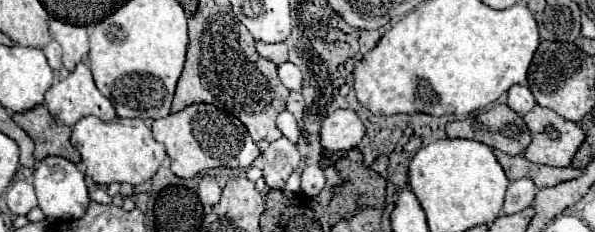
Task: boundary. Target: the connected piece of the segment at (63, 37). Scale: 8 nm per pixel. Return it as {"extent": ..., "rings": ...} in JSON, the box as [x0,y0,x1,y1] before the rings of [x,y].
{"extent":[50,17,88,71],"rings":[[[50,17],[50,33],[62,45],[64,67],[68,71],[72,71],[76,67],[76,63],[80,63],[88,55],[86,27],[72,25],[72,23],[60,21],[56,17]]]}

